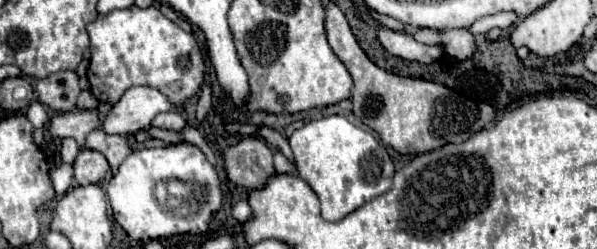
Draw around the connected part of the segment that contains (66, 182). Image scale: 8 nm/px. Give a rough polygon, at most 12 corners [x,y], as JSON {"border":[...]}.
{"border":[[62,163],[50,171],[58,195],[64,195],[74,179],[72,165]]}

